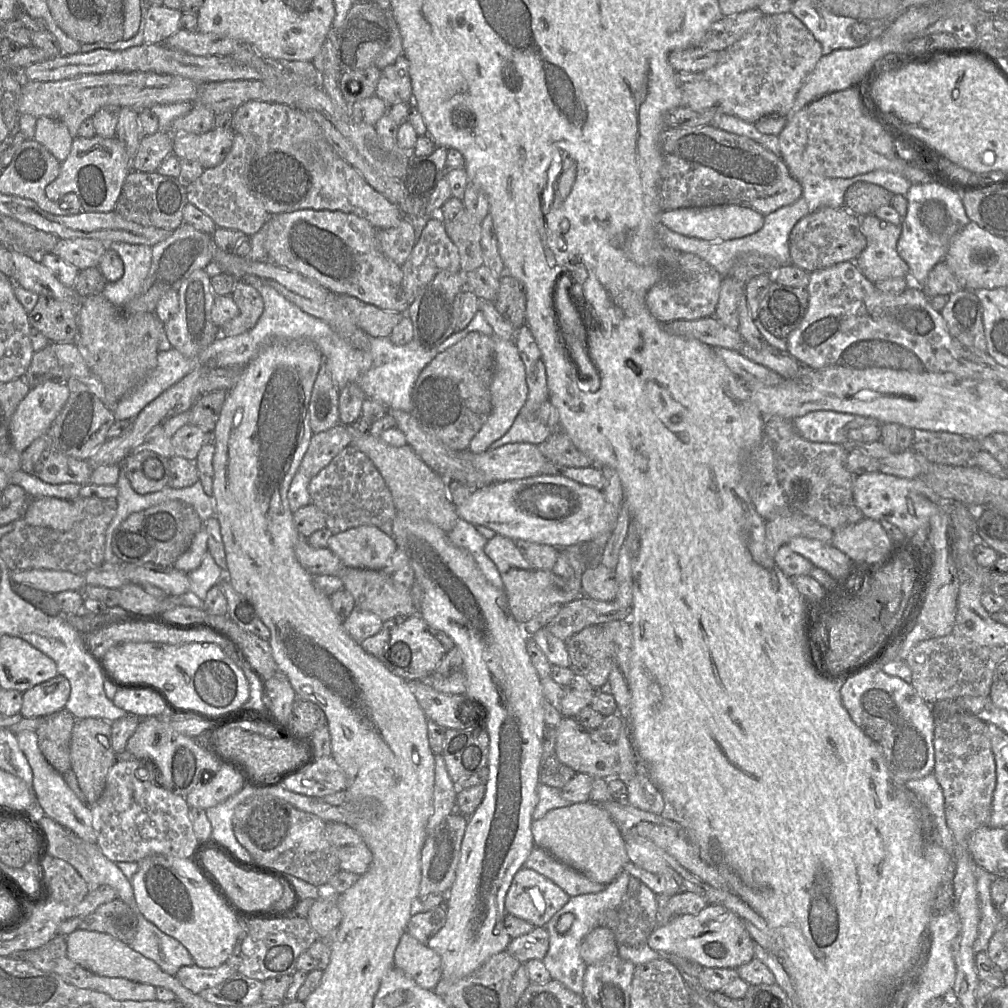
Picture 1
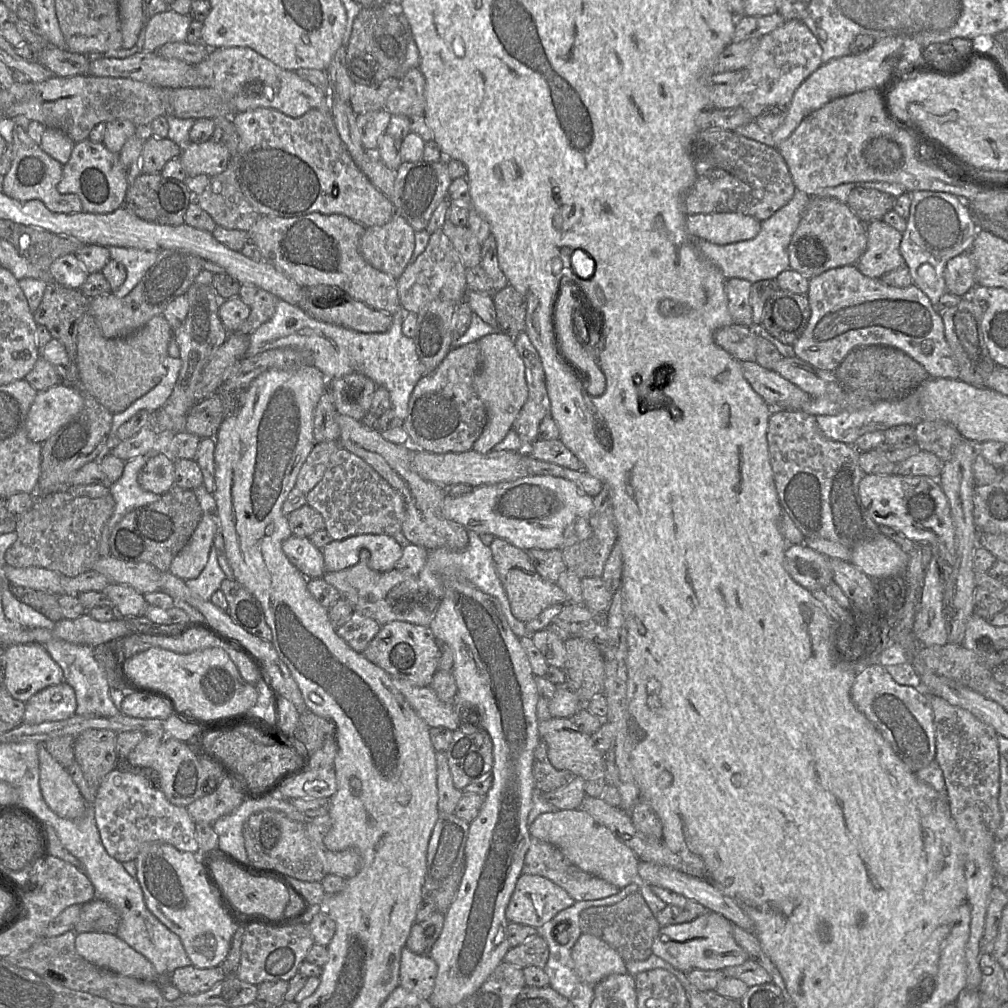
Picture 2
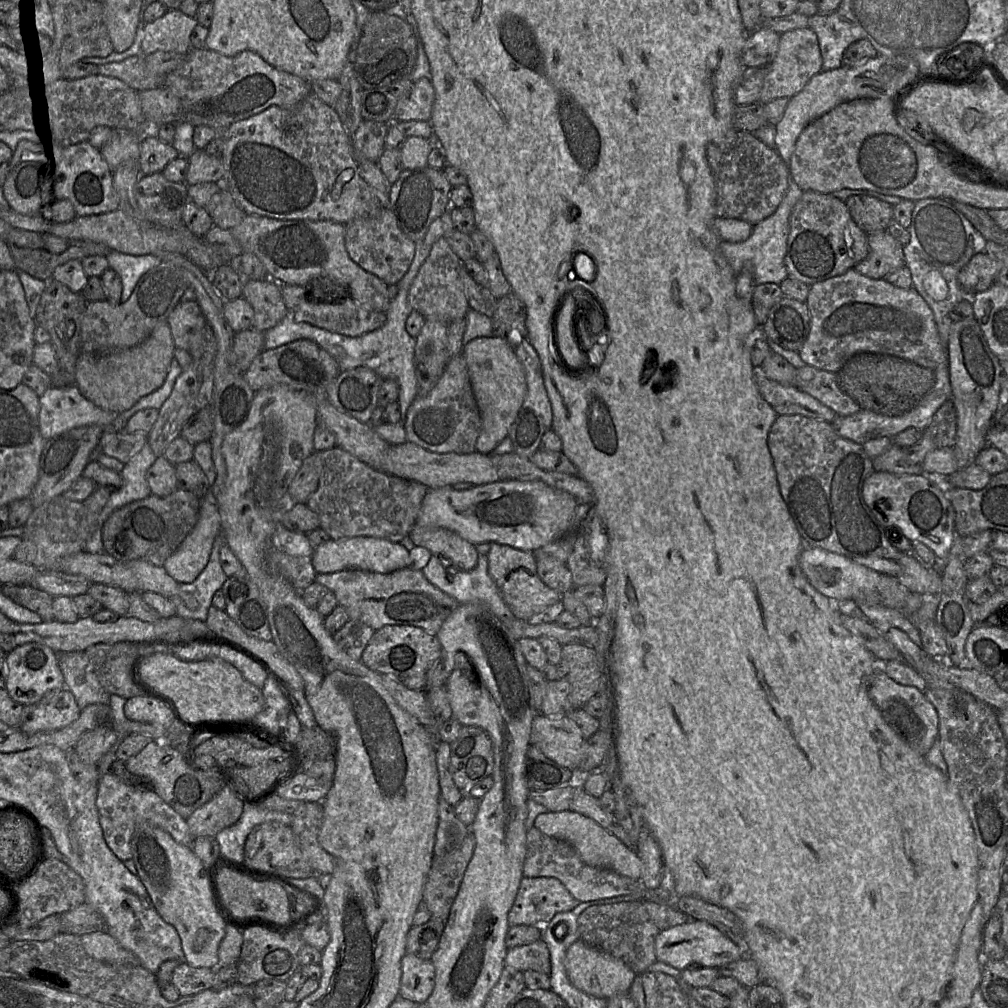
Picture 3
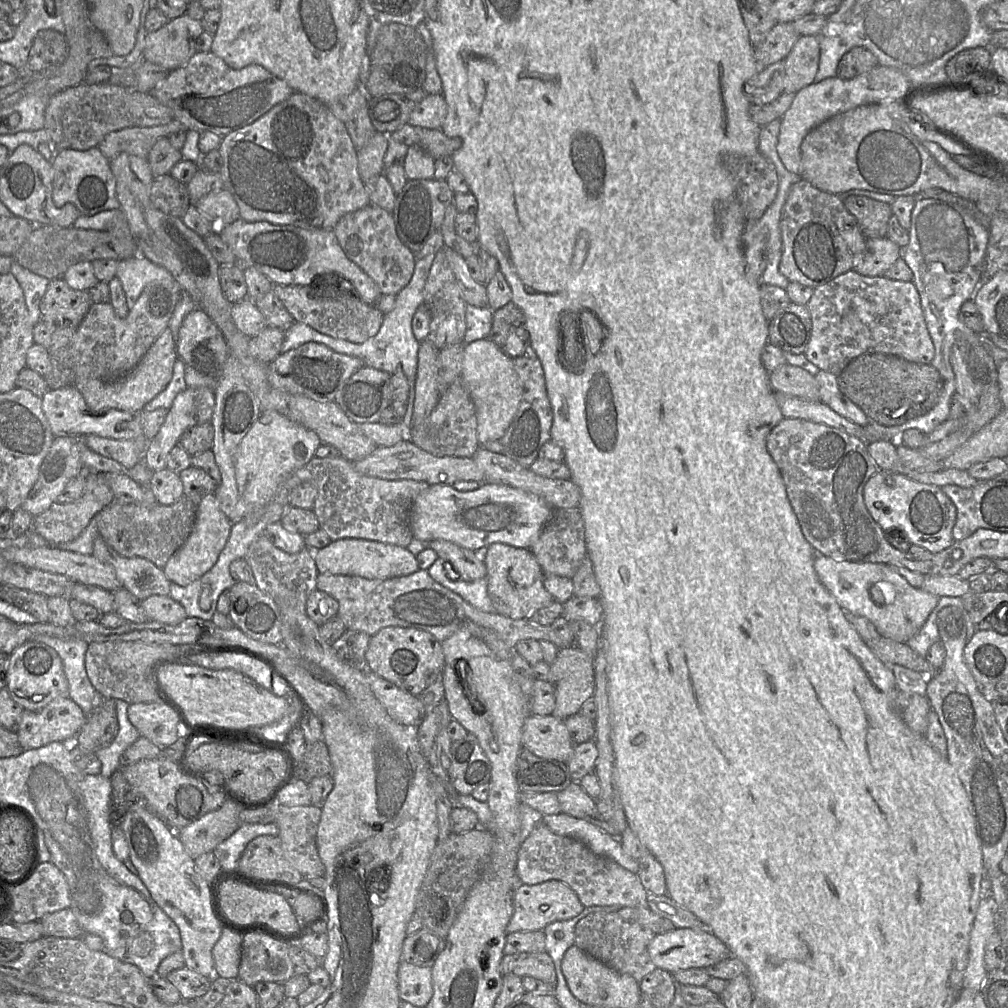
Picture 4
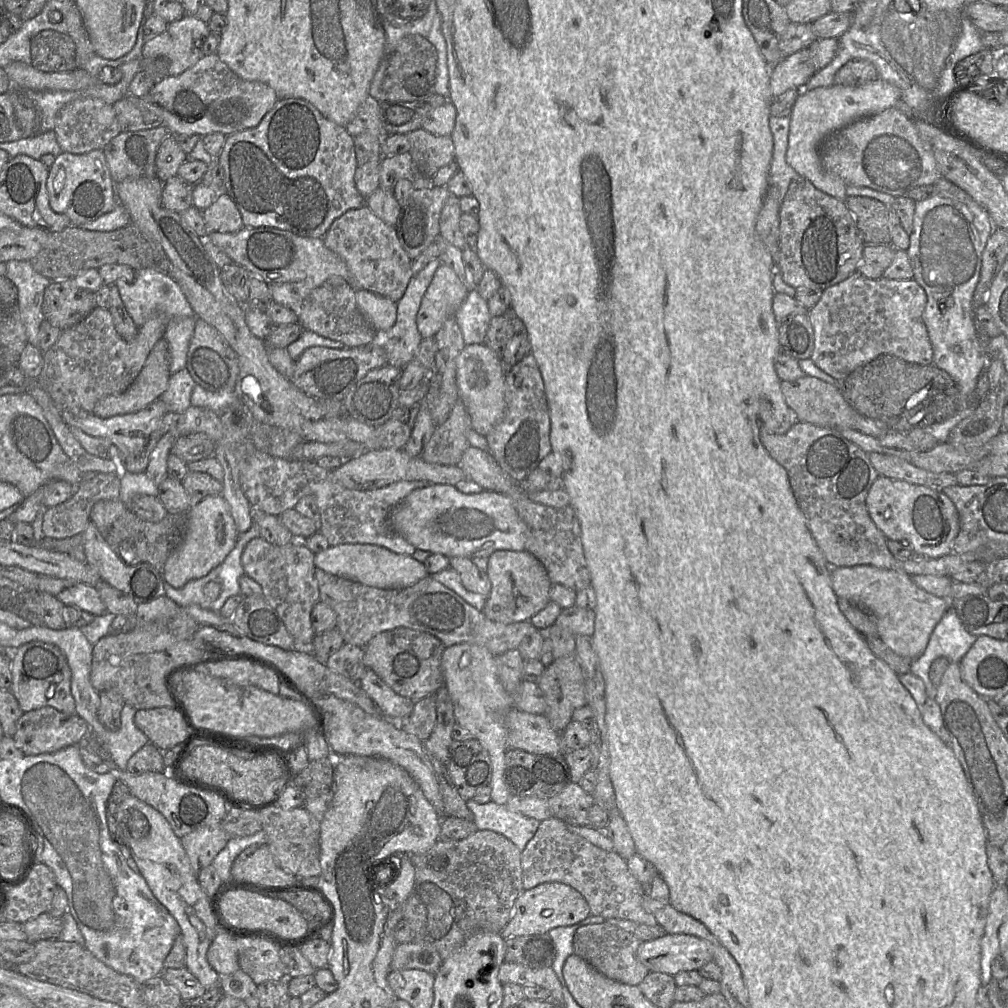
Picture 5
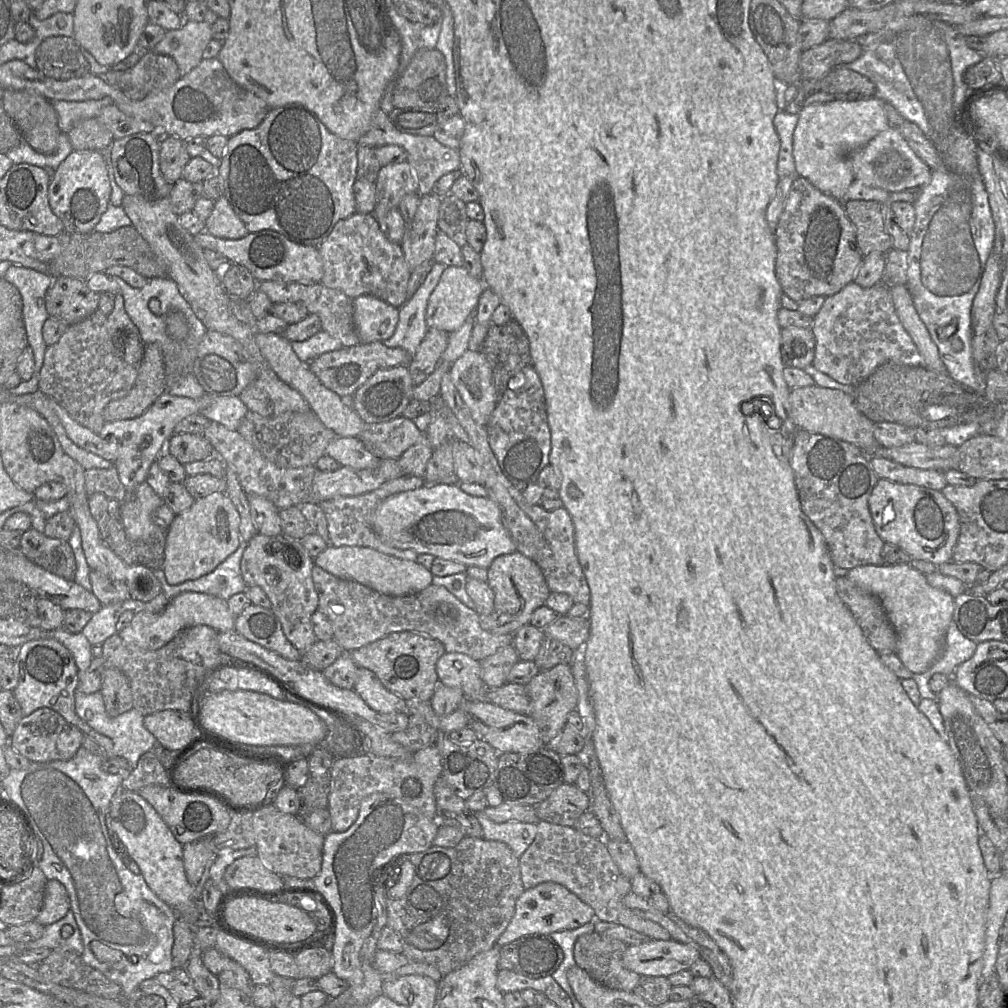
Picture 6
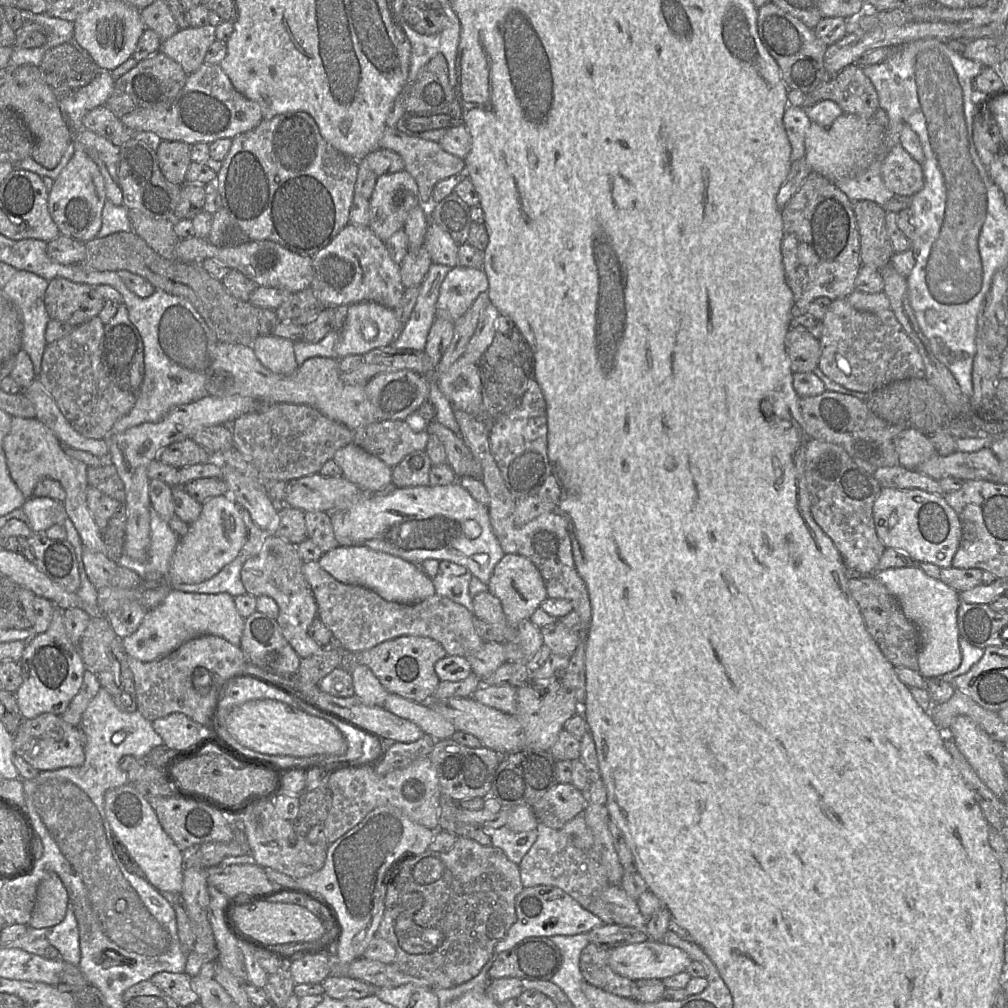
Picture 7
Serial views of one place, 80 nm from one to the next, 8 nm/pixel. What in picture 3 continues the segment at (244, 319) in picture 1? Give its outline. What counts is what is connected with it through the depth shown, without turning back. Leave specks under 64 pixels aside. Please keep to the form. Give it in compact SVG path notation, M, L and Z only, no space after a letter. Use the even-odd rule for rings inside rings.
M270 278L244 281L242 297L254 311L252 329L261 332L276 326L288 312L282 298L281 284Z

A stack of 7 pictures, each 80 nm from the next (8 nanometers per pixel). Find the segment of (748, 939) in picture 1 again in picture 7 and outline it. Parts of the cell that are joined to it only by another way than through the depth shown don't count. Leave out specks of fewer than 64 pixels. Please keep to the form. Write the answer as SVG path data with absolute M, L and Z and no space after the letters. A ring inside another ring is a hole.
M647 940L609 949L608 961L613 972L637 981L666 979L685 971L693 960L677 947Z

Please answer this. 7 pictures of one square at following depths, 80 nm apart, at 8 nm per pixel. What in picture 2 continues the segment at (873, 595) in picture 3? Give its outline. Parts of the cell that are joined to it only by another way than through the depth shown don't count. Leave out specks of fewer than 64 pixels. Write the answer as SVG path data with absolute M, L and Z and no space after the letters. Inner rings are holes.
M804 544L788 545L784 568L802 587L813 591L824 589L833 581L830 557Z

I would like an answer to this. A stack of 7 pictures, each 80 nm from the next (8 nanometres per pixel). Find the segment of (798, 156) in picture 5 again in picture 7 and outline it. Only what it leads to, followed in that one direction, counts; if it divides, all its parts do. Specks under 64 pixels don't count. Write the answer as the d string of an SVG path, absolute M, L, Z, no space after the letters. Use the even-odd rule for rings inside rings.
M843 113L828 127L811 121L805 134L804 159L812 172L829 181L851 177L864 171L883 148L885 127L873 117L862 118L855 114Z

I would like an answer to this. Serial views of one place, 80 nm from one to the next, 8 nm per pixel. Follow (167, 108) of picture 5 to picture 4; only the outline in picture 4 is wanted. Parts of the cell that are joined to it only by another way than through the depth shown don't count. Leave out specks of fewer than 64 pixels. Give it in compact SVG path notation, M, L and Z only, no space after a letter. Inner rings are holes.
M210 51L196 52L187 64L171 71L150 93L172 111L173 119L179 121L185 131L210 131L224 137L252 124L294 90L260 65L233 69Z

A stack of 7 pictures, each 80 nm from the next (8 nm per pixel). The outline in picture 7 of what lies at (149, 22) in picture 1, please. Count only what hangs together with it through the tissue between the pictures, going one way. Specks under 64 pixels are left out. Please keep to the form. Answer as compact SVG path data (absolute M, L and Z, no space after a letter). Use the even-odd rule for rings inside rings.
M207 24L179 30L161 42L159 51L176 61L189 75L204 63L208 48L216 40L215 28Z

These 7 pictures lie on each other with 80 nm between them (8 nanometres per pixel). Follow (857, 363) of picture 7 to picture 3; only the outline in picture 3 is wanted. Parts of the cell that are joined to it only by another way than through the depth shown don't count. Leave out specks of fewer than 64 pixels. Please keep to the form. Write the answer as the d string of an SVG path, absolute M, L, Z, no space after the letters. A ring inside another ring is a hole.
M853 268L842 275L835 276L811 285L806 303L811 317L810 331L802 349L799 351L799 355L807 365L821 370L837 373L851 357L859 353L879 353L892 355L932 370L935 370L939 364L947 360L947 350L940 340L933 312L913 286L910 288L899 288L893 284L890 284L883 278L872 279L863 276L856 272Z

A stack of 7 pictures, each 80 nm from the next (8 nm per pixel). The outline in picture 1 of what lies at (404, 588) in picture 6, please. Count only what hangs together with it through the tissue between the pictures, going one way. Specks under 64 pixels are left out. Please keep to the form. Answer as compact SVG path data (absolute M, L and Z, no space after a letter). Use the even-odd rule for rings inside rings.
M359 526L344 532L334 534L328 540L330 549L346 568L362 568L369 570L382 570L392 554L398 549L393 537L375 526Z

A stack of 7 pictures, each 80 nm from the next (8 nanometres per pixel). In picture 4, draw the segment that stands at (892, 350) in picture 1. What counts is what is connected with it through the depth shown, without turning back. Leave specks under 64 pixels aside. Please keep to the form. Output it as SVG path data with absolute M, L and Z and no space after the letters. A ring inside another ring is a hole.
M865 354L852 360L837 376L840 391L857 405L869 420L897 426L927 414L937 404L943 379L931 364L908 362L887 354Z

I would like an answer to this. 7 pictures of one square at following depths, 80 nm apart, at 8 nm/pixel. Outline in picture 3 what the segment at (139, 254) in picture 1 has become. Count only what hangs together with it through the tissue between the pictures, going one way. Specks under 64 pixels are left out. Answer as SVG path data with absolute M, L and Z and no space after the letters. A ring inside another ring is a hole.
M110 250L106 256L110 268L115 270L122 281L122 302L127 301L140 278L152 268L160 264L161 258L154 254L129 255Z

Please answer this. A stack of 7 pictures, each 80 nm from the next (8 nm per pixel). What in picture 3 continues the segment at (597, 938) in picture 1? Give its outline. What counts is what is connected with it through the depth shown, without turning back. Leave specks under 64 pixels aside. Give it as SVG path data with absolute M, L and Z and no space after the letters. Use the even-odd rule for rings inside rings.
M577 939L567 949L564 966L573 986L586 994L606 1000L617 994L629 993L636 976L636 973L622 960L591 947L580 939Z

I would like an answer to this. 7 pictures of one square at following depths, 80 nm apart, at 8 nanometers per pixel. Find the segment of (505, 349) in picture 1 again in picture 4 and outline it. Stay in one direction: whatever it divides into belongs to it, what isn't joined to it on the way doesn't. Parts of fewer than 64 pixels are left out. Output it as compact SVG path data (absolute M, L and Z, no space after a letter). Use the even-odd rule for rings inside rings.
M489 338L473 341L464 345L460 380L476 408L479 445L499 441L512 423L523 395L513 358Z

